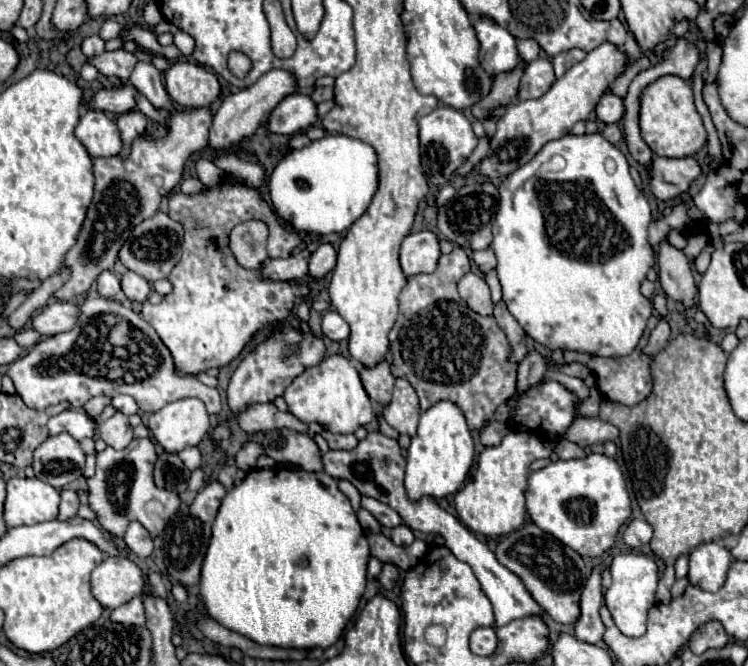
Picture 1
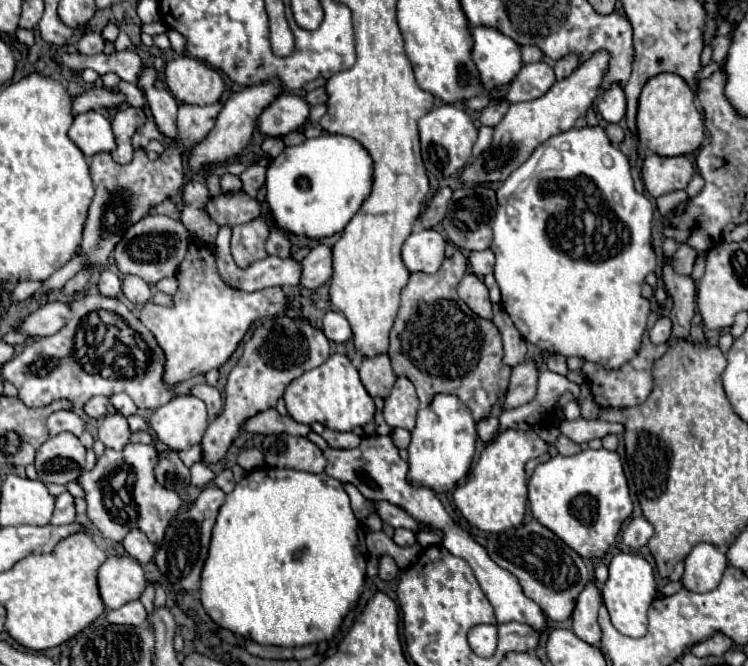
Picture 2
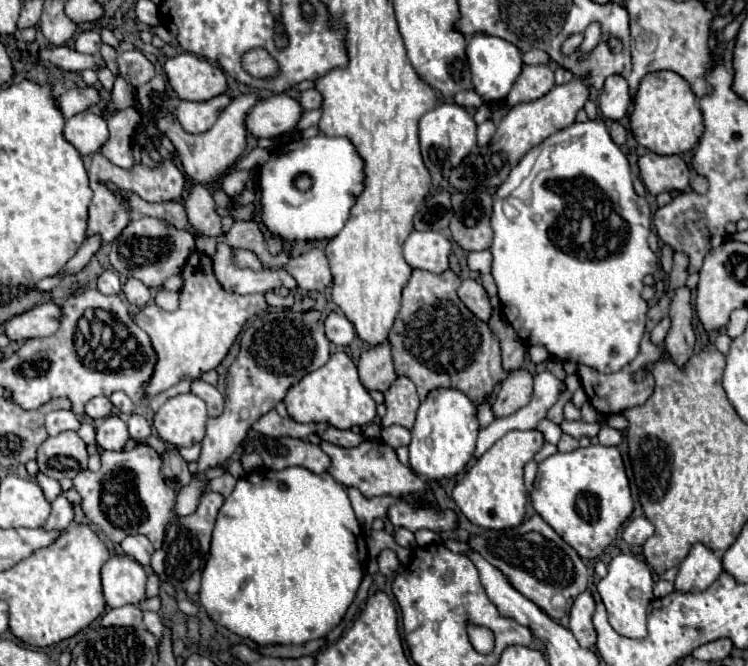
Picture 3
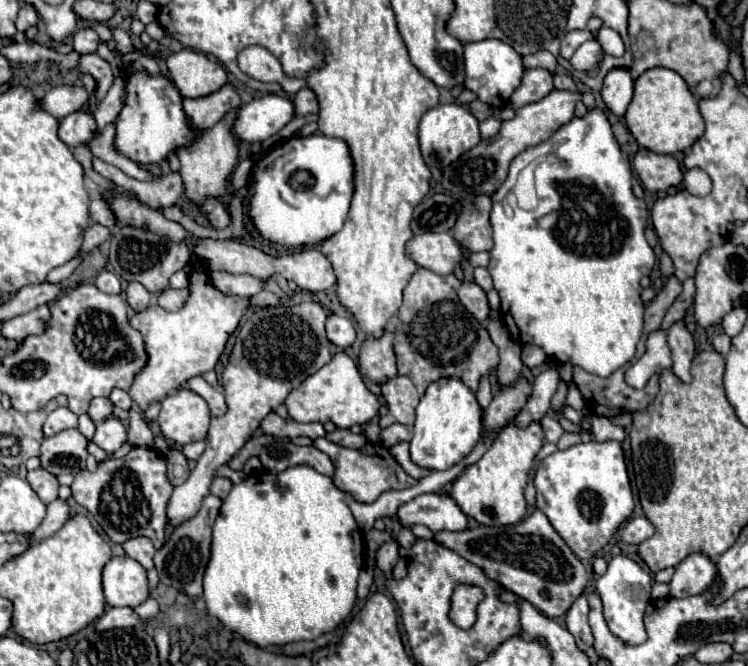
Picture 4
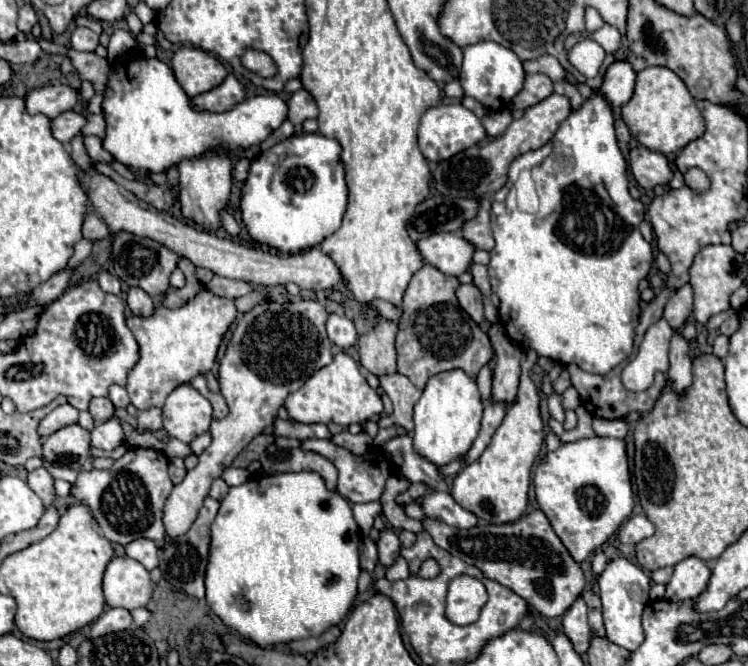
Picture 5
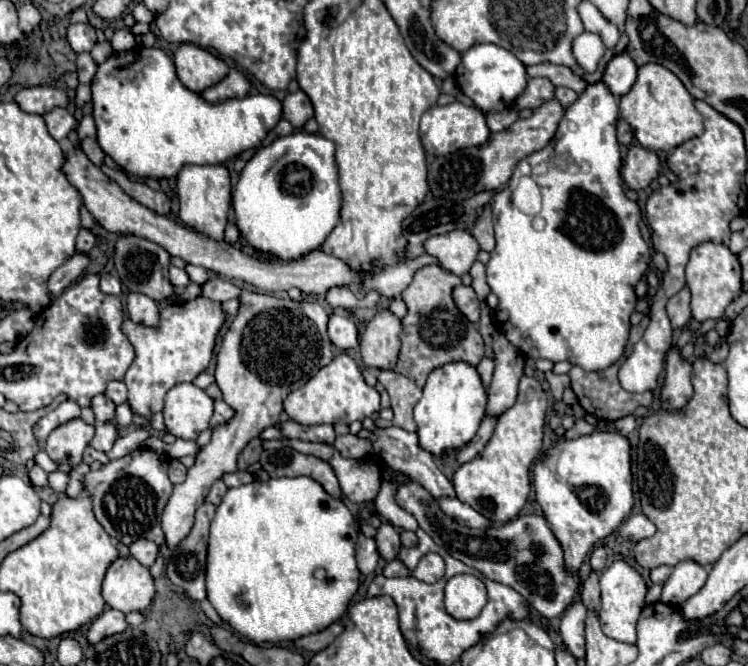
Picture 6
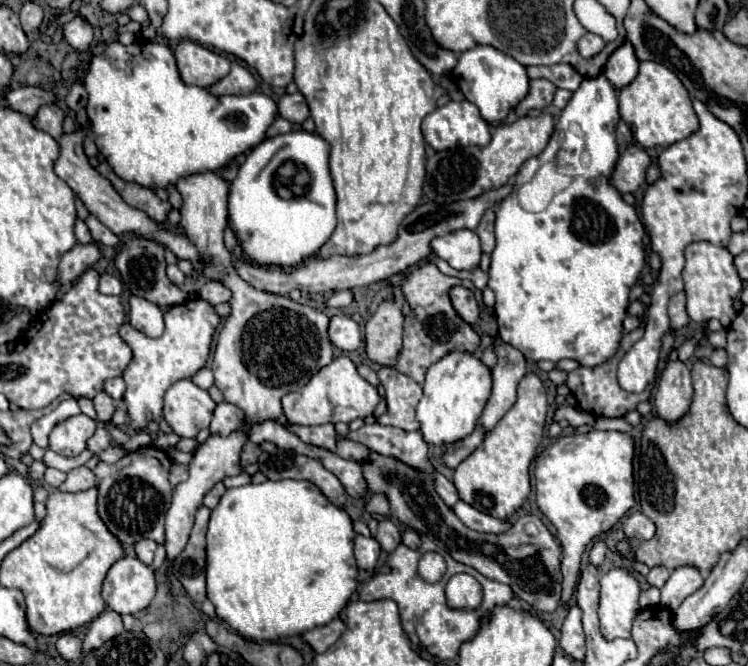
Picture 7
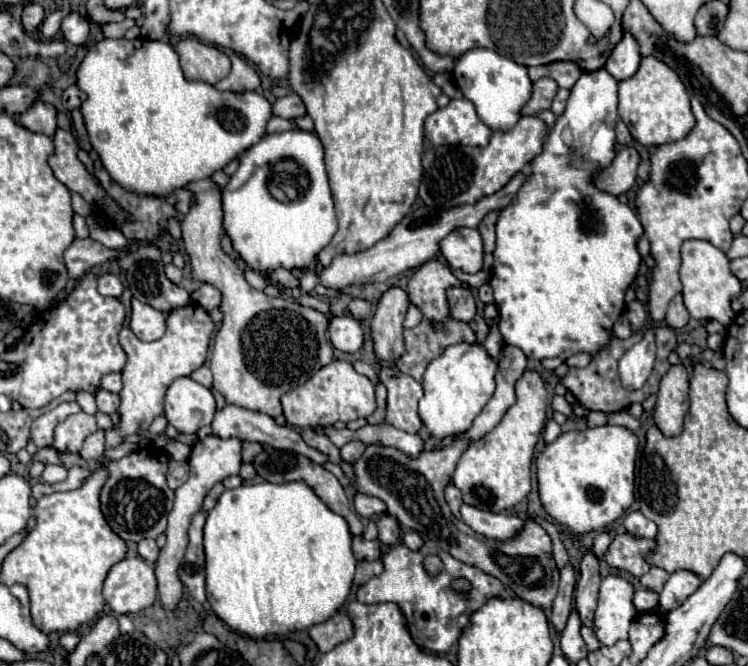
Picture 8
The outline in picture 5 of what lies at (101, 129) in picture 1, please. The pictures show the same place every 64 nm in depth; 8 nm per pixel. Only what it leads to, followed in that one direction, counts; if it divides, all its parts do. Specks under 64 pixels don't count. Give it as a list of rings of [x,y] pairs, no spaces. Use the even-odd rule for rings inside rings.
[[[62,112],[60,116],[52,118],[52,136],[60,142],[70,142],[72,136],[80,134],[80,128],[86,124],[86,118],[78,112]]]

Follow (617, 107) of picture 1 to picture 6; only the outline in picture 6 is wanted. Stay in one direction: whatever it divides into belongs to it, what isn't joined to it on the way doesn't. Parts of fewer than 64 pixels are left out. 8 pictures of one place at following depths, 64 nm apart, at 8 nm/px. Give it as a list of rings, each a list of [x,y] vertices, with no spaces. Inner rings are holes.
[[[624,50],[624,52],[620,52],[620,56],[614,56],[608,62],[602,80],[614,96],[622,96],[632,88],[632,84],[636,80],[636,72],[638,72],[638,66],[630,58],[628,50]]]

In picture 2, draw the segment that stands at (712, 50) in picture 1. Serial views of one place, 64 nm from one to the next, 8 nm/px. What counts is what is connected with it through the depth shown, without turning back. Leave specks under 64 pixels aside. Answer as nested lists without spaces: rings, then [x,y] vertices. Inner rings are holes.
[[[730,30],[730,34],[726,34],[726,36],[716,36],[716,38],[710,42],[712,48],[714,48],[714,54],[712,54],[712,60],[714,60],[714,62],[720,62],[722,58],[726,58],[730,42],[732,42],[732,30]]]

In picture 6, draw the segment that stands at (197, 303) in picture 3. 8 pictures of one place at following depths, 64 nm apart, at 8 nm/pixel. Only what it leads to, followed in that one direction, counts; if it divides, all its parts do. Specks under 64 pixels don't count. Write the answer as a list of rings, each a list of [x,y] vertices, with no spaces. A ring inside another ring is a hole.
[[[198,296],[184,304],[168,304],[160,310],[160,328],[146,328],[126,320],[122,332],[128,336],[130,344],[136,350],[136,358],[128,368],[124,382],[128,386],[128,404],[134,414],[140,418],[150,418],[156,412],[162,412],[166,392],[178,382],[192,382],[202,370],[208,368],[212,360],[212,350],[216,334],[222,328],[226,314],[222,312],[220,302]]]

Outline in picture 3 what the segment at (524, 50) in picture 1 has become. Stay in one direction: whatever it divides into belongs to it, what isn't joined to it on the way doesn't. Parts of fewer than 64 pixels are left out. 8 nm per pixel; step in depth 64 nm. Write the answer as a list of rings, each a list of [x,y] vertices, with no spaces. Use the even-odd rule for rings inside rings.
[[[530,50],[522,54],[522,62],[528,66],[536,66],[536,64],[548,64],[550,56],[544,50]]]

